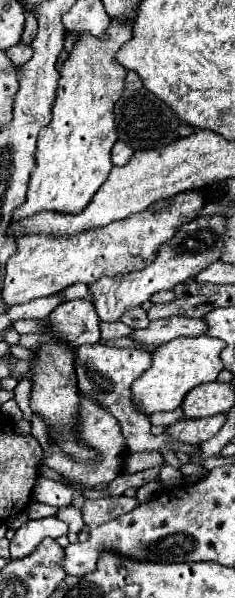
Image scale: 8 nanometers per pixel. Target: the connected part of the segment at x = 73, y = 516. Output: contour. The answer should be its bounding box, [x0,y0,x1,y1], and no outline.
[57,507,83,533]

